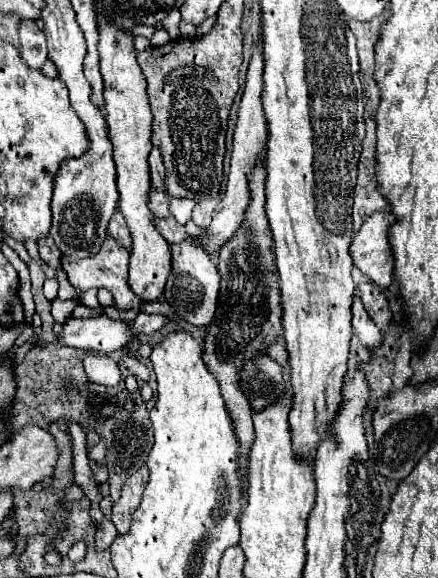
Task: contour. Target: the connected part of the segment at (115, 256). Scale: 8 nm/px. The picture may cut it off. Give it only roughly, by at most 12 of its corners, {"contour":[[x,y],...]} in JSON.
{"contour":[[113,238],[99,254],[61,258],[71,284],[85,292],[107,288],[115,308],[139,308],[127,290],[129,252]]}

